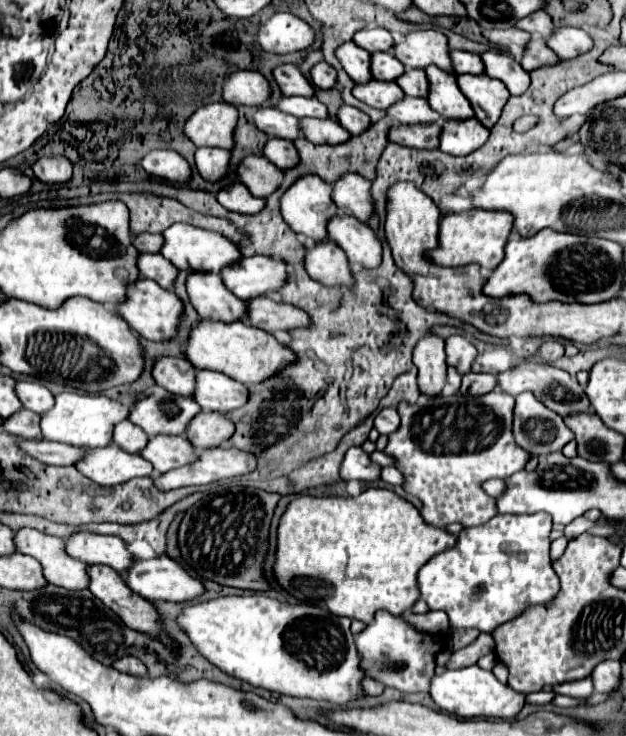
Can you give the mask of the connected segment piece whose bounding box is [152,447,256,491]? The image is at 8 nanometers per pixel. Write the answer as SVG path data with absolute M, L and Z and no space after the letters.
M212 447L200 451L194 463L188 463L162 475L152 475L152 481L156 489L170 491L186 485L208 485L220 479L246 475L254 469L256 457L252 453L244 453L234 447Z

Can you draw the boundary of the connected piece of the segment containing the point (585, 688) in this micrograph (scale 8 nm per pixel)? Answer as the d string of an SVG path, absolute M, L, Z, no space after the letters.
M586 677L582 681L570 681L570 683L562 683L562 685L554 685L554 691L556 693L564 693L564 695L570 695L570 697L588 697L592 693L592 679Z

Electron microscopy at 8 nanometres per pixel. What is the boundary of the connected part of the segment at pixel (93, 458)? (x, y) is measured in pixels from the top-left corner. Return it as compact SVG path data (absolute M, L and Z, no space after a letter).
M110 443L106 447L86 447L84 457L76 463L76 469L98 485L110 487L124 483L134 477L152 475L152 467L140 455L128 455L118 445Z

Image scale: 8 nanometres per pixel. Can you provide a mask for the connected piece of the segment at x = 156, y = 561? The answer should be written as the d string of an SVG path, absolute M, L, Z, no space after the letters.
M158 555L154 559L134 559L130 571L124 575L126 585L146 597L162 601L190 601L198 597L204 587L198 579L192 579L176 561L168 555Z

